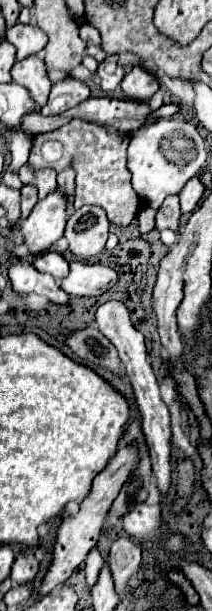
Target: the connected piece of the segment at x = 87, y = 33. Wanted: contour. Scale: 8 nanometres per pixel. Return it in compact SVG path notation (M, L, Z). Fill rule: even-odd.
M81 22L79 26L79 32L81 32L81 38L87 42L87 44L101 44L101 36L99 36L99 30L93 28L89 22Z

